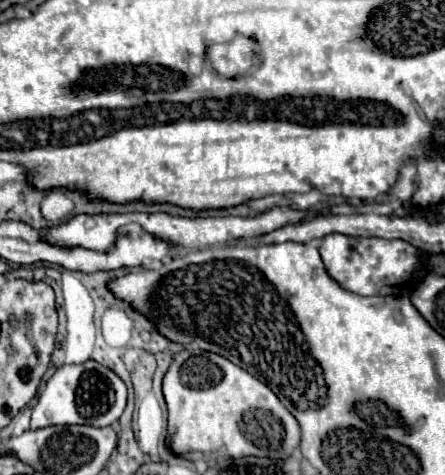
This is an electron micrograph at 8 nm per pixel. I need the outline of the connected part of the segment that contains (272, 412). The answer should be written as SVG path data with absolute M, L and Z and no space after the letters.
M190 350L176 352L172 364L162 380L162 392L168 406L168 442L170 450L178 456L186 456L190 452L202 452L208 456L216 456L226 450L230 458L242 456L290 456L290 452L299 446L301 431L299 424L278 400L278 396L252 374L232 364L228 358L220 358L220 364L212 362L204 354L194 354Z

